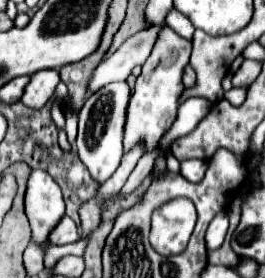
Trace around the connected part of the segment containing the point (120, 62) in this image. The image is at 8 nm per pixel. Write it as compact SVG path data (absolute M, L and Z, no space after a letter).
M149 27L145 31L131 35L111 57L103 59L99 63L99 67L93 71L91 81L87 85L89 95L99 91L107 83L125 81L131 75L133 67L143 65L151 53L151 45L155 43L157 31L159 31L159 27Z

